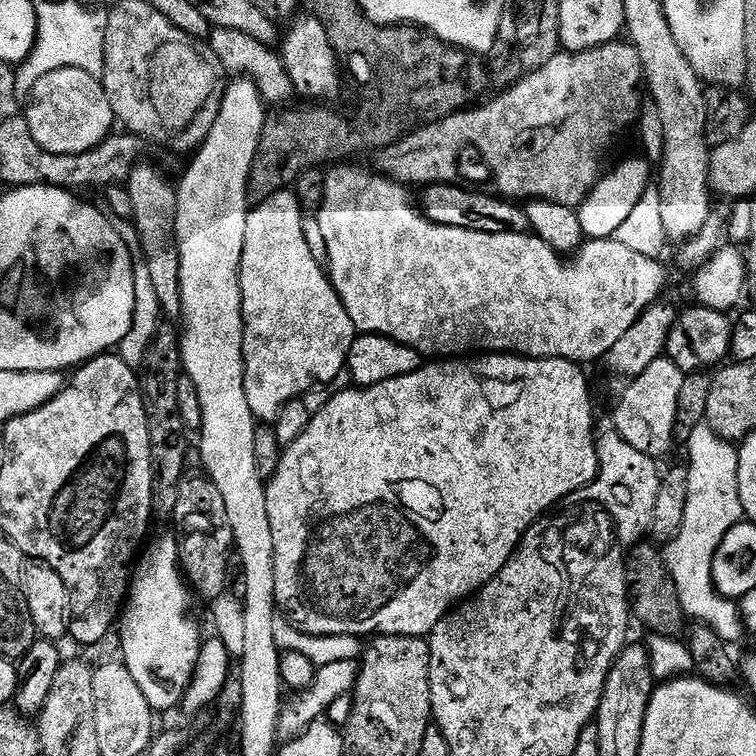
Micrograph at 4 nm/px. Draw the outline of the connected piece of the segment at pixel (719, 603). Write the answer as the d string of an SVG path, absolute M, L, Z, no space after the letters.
M700 422L700 425L689 434L686 467L690 494L686 498L686 518L682 522L682 530L678 530L678 534L666 545L668 572L674 578L674 586L678 586L678 598L684 607L685 617L691 618L695 623L705 624L729 646L735 646L743 636L746 636L745 622L740 615L737 601L722 596L716 588L712 571L714 570L714 554L718 554L722 546L722 538L726 538L726 534L730 534L733 526L745 519L742 498L738 490L739 457L739 447L733 441L723 440L707 422Z

